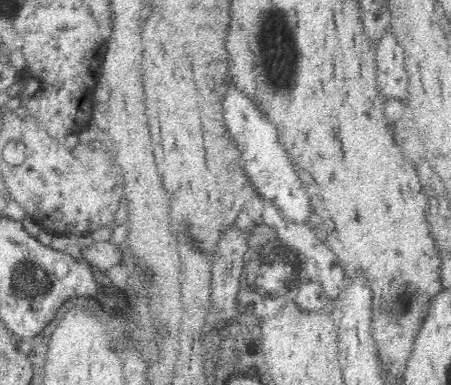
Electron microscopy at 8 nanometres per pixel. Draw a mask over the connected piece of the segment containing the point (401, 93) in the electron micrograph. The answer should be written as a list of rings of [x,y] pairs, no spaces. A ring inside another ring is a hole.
[[[391,31],[385,32],[385,36],[378,40],[375,46],[377,80],[381,86],[381,92],[389,98],[405,100],[409,96],[407,92],[407,72],[405,72],[404,47],[397,44]]]

